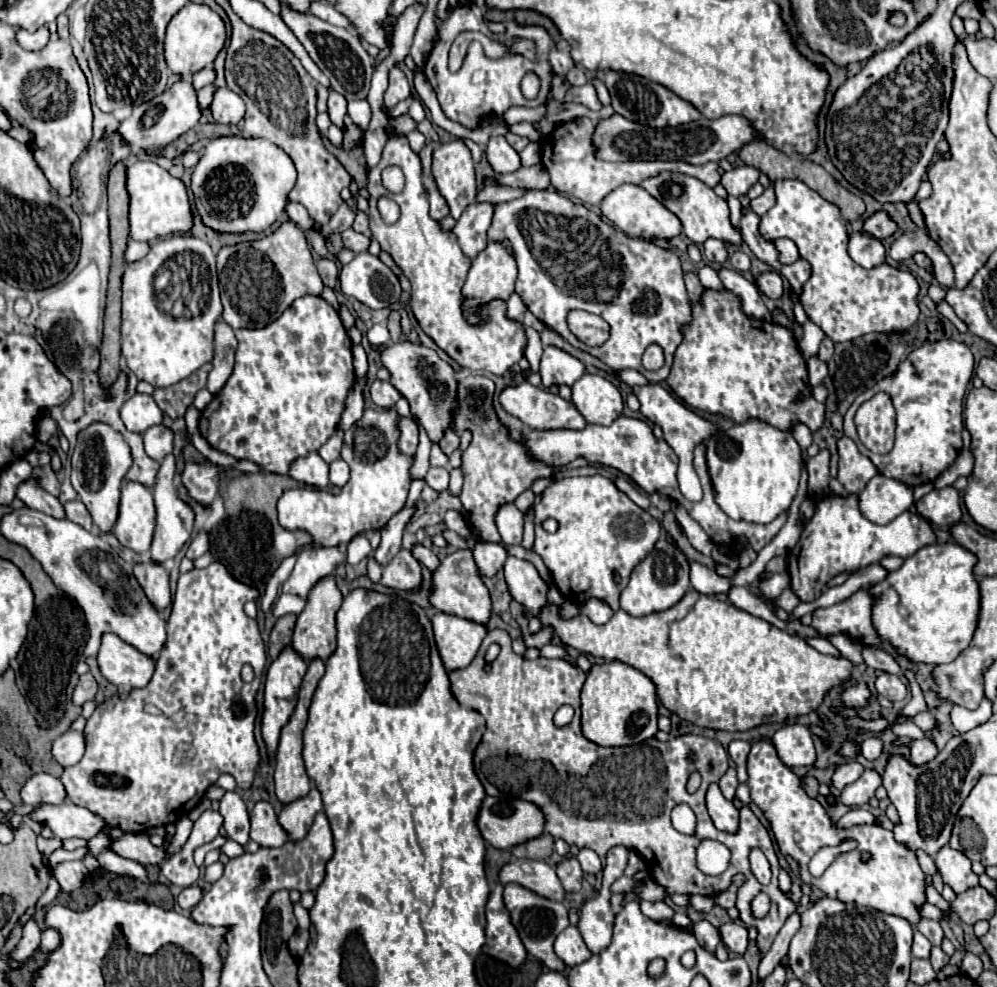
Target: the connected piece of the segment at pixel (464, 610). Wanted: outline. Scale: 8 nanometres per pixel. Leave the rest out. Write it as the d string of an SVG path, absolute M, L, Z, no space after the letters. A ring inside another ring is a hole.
M454 550L450 552L442 564L438 566L438 570L434 572L434 592L430 596L432 606L436 608L436 612L444 612L444 614L452 614L452 616L460 616L466 620L472 620L476 624L488 626L490 616L492 616L492 602L490 602L490 594L488 588L484 586L478 566L474 562L472 550Z

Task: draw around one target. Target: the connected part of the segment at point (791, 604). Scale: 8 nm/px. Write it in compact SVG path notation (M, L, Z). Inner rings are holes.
M786 588L786 590L778 596L778 606L780 606L780 608L784 608L786 612L792 612L800 602L802 602L802 600L794 594L794 590L792 590L792 588Z

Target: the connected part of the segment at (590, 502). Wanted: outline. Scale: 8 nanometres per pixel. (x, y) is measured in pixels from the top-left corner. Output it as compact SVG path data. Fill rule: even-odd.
M598 474L556 480L542 492L534 514L536 542L532 550L544 560L564 600L582 604L586 598L602 598L612 610L620 610L620 592L626 588L632 568L646 558L658 540L660 522L622 494L612 480ZM546 518L556 518L558 530L554 534L542 530ZM614 572L620 574L620 584L614 584Z

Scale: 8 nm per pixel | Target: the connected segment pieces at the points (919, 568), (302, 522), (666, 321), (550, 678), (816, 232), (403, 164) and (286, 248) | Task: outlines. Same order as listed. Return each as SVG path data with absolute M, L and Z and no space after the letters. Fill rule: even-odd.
M954 542L924 546L914 556L906 558L898 570L888 572L888 576L882 582L870 586L868 590L870 596L874 598L872 624L876 634L882 640L890 642L890 646L898 654L906 656L912 662L924 662L924 664L952 662L970 644L978 620L978 582L972 574L974 564L976 556Z
M366 408L360 422L356 422L350 430L346 430L344 446L342 446L342 460L350 466L350 480L342 488L340 494L330 494L326 490L316 490L312 486L286 490L277 502L278 520L282 528L297 528L308 532L312 536L312 546L334 546L338 542L348 542L356 534L366 530L380 530L388 524L388 520L404 508L408 488L410 488L410 466L412 458L402 456L398 452L398 430L396 430L398 412L392 410L374 410Z
M530 190L518 200L496 204L494 220L488 230L490 242L502 242L510 240L514 260L518 264L518 280L516 280L516 294L524 300L526 308L544 322L550 330L558 332L564 340L568 340L572 346L590 352L598 360L602 360L612 370L638 370L644 374L650 382L662 382L668 378L674 352L682 342L684 328L692 322L692 304L690 296L684 284L684 270L680 264L680 258L670 252L662 250L646 240L634 238L634 246L628 244L628 238L620 234L616 228L608 226L600 216L586 210L582 204L574 204L570 198L560 196L554 190ZM572 310L586 310L592 314L598 314L604 318L610 326L610 338L602 346L590 348L584 346L574 334L568 330L566 316ZM650 344L660 344L666 354L666 364L656 370L648 372L642 366L642 354Z
M490 630L486 634L476 658L464 670L450 672L450 692L456 698L456 702L464 708L470 708L470 710L482 714L486 720L486 732L474 752L474 772L476 772L478 780L482 782L486 794L488 796L520 798L520 800L536 804L544 814L544 832L546 834L550 834L554 838L562 838L568 844L576 844L578 848L590 848L600 856L600 860L604 860L608 850L614 846L626 846L630 850L636 850L644 858L646 866L652 868L652 878L660 886L664 886L670 896L676 892L716 896L718 892L726 890L732 884L732 878L736 874L744 874L746 880L738 888L736 908L740 910L740 920L758 930L758 948L760 948L760 952L766 952L770 948L772 940L776 938L778 930L784 926L786 918L796 910L796 904L792 904L792 900L778 890L780 866L778 866L774 844L770 840L768 830L760 824L760 820L756 818L749 806L743 806L739 810L740 826L738 832L734 834L720 832L710 822L704 796L706 796L708 784L720 780L724 776L724 772L728 770L728 752L724 750L724 746L716 740L706 738L706 736L684 734L684 736L672 738L668 742L660 742L656 738L650 738L650 740L646 740L642 744L634 744L634 746L602 748L602 746L586 740L580 734L580 692L582 692L584 682L586 682L586 674L576 664L572 664L568 660L556 660L556 658L548 660L542 656L536 660L524 660L522 656L516 656L510 646L510 636L504 630ZM494 642L500 646L500 656L492 662L492 670L484 672L484 650ZM562 704L570 704L576 710L576 714L568 726L558 728L552 718L554 718L554 712ZM694 770L700 770L702 786L698 788L696 794L688 794L686 780L688 780L690 772L694 772ZM676 804L688 804L692 808L692 812L696 814L696 832L692 836L680 834L672 826L670 812ZM706 838L722 842L732 852L730 866L720 876L706 876L696 866L696 858L694 858L696 848ZM754 848L760 848L772 866L772 882L768 886L762 886L754 878L754 874L750 872L748 854ZM760 892L766 892L772 900L770 912L764 918L756 918L752 914L752 900Z
M778 180L774 182L776 190L776 204L762 216L760 220L760 234L764 240L772 242L776 238L790 238L798 250L800 258L810 264L810 278L802 286L800 292L800 302L808 314L808 318L822 328L822 332L832 340L832 342L850 342L854 338L860 338L870 332L892 332L892 330L906 330L910 328L920 314L918 308L918 292L920 286L916 278L908 270L892 268L890 264L880 264L874 270L866 270L858 266L848 254L846 254L846 238L848 238L848 228L846 220L842 218L838 206L832 202L824 200L818 192L810 190L804 182L800 180Z
M390 134L388 142L382 152L382 160L374 170L368 174L368 184L370 192L370 230L372 236L378 240L384 252L388 252L394 262L404 270L408 280L412 282L412 298L410 298L410 308L422 326L422 330L442 348L452 356L458 364L464 368L476 368L476 370L486 370L492 374L504 374L510 370L524 354L526 348L526 334L524 326L516 320L506 318L506 304L504 302L494 302L490 306L490 318L480 328L466 326L466 320L462 318L462 282L466 280L466 270L470 268L470 258L466 258L454 238L452 232L442 232L440 224L430 218L428 214L428 196L422 186L422 164L420 156L410 148L410 142L406 136ZM396 164L402 168L406 186L402 192L392 194L386 188L382 188L380 182L380 172ZM380 196L388 196L398 202L400 206L400 220L396 224L386 224L380 218L380 212L376 208L376 200Z
M284 222L268 238L236 246L224 246L216 260L224 304L222 318L234 330L264 328L270 322L278 320L296 298L320 294L324 288L310 248L306 244L304 232L294 222ZM268 272L272 272L272 276L268 276Z

